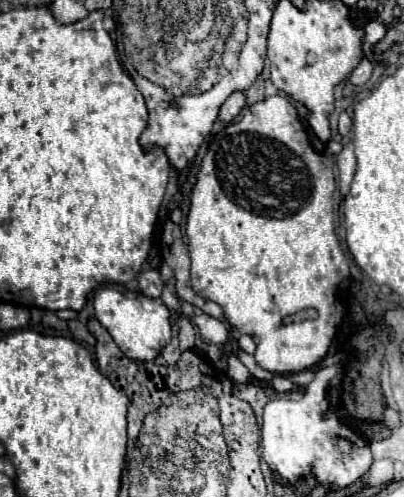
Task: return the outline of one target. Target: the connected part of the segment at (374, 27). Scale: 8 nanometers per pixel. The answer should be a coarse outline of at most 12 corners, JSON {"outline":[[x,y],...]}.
{"outline":[[369,22],[363,36],[363,54],[373,60],[373,46],[383,40],[385,26]]}

